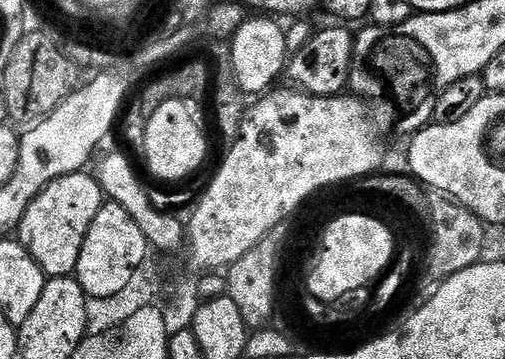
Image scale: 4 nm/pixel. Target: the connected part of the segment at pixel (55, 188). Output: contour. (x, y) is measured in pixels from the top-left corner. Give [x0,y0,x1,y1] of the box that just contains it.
[17,172,105,278]

